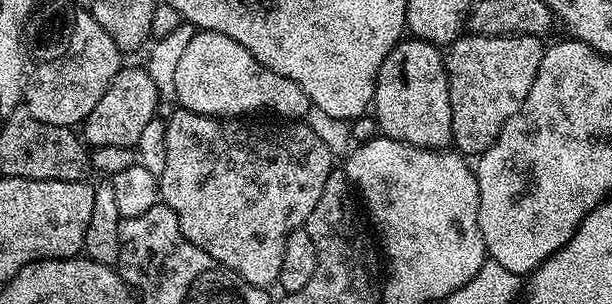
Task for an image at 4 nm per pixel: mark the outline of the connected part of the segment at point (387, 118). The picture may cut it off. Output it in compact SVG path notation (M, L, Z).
M402 39L387 58L383 58L383 66L379 66L371 108L376 115L378 129L392 140L416 148L448 149L453 142L451 94L442 49L425 40Z

